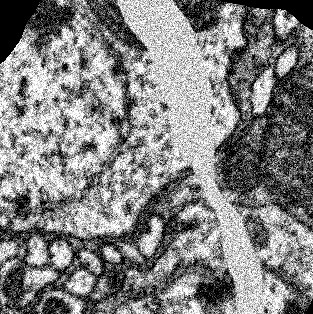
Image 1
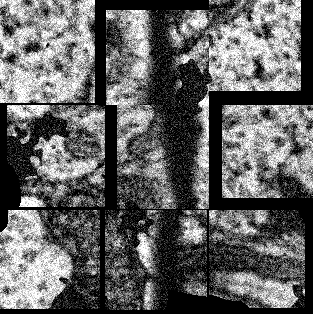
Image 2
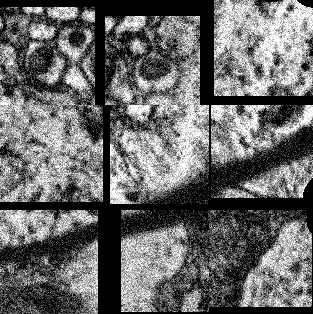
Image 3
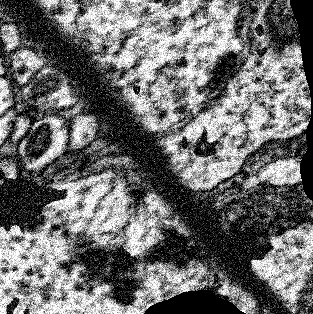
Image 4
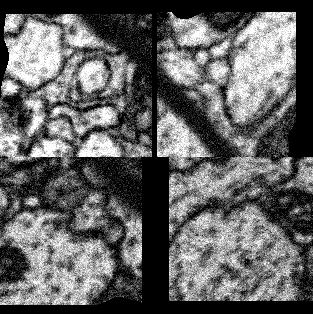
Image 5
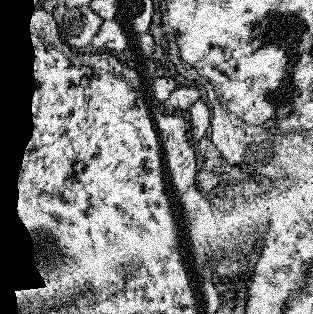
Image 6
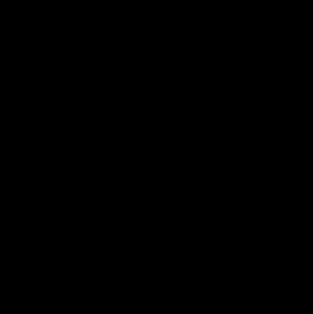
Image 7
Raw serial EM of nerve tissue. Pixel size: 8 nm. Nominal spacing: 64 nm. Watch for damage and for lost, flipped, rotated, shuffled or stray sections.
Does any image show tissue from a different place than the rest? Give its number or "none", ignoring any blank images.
5

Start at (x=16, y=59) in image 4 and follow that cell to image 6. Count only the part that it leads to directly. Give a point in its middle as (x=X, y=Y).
(x=104, y=3)

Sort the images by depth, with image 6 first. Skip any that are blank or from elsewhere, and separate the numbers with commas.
6, 4, 3, 1, 2

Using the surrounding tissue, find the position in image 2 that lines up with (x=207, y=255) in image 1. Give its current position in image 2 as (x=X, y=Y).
(x=96, y=130)

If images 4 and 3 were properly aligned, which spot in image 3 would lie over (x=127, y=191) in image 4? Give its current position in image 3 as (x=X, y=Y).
(x=221, y=131)

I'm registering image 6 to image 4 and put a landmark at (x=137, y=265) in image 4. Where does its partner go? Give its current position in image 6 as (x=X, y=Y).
(x=297, y=59)

